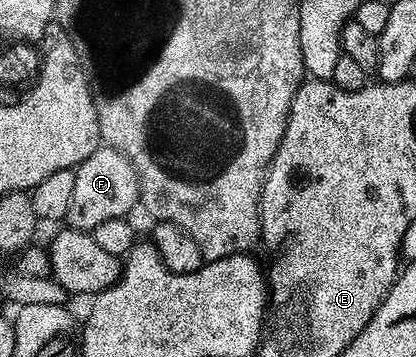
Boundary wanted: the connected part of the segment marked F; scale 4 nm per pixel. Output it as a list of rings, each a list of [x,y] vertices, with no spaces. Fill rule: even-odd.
[[[103,145],[88,160],[81,162],[74,170],[76,184],[72,187],[72,205],[64,219],[65,225],[72,230],[92,232],[96,224],[104,224],[104,220],[127,217],[133,206],[139,205],[138,177],[132,164],[120,151]]]

